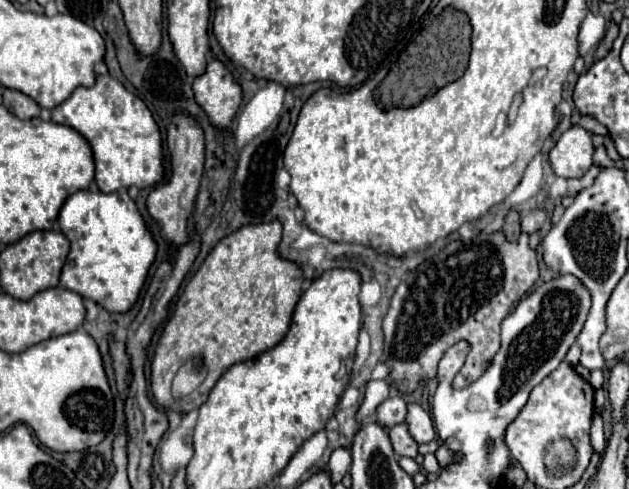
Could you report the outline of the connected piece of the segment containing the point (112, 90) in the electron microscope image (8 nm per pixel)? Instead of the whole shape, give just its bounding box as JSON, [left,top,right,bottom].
[51,75,163,193]

